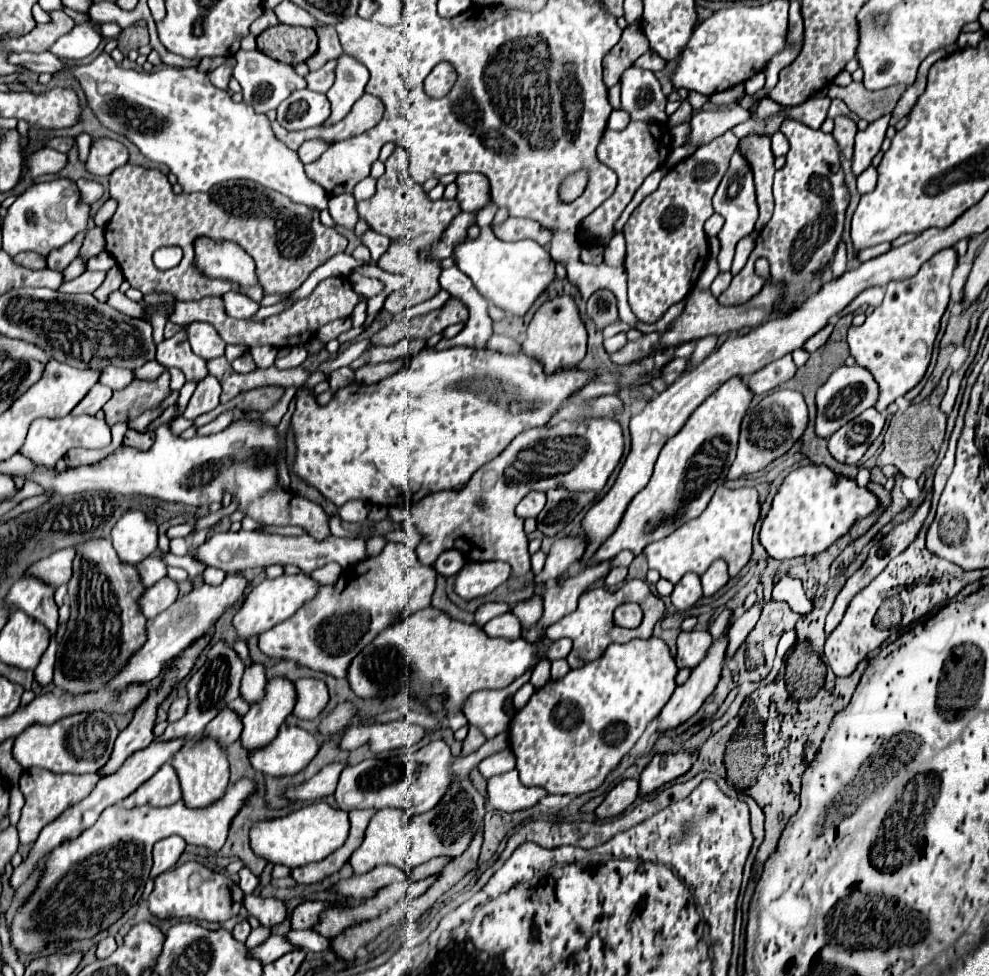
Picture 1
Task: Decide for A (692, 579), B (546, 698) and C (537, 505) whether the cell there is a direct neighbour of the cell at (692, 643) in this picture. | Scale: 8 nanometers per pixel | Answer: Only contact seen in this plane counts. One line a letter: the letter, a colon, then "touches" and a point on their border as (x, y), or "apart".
A: apart
B: touches (676, 663)
C: apart

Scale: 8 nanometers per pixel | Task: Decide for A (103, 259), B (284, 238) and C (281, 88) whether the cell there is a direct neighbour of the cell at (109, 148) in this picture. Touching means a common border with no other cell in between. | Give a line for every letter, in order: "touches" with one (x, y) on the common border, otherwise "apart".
A: apart
B: touches (118, 167)
C: apart

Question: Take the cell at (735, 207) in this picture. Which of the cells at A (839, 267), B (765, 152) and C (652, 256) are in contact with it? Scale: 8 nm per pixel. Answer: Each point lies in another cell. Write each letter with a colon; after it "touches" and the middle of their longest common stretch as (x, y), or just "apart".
A: apart
B: touches (753, 184)
C: touches (720, 182)

